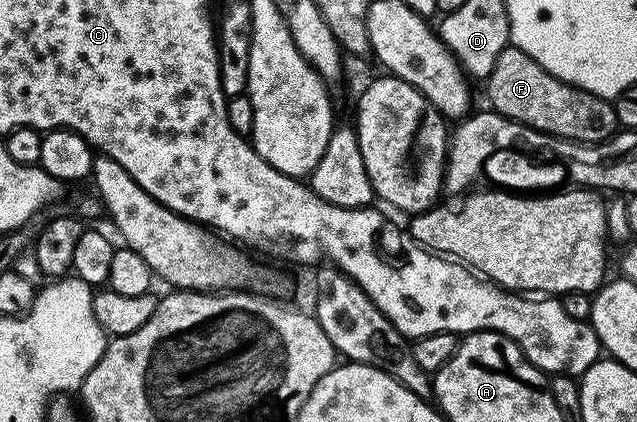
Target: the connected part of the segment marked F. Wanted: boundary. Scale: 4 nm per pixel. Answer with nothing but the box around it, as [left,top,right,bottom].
[487,48,618,143]

